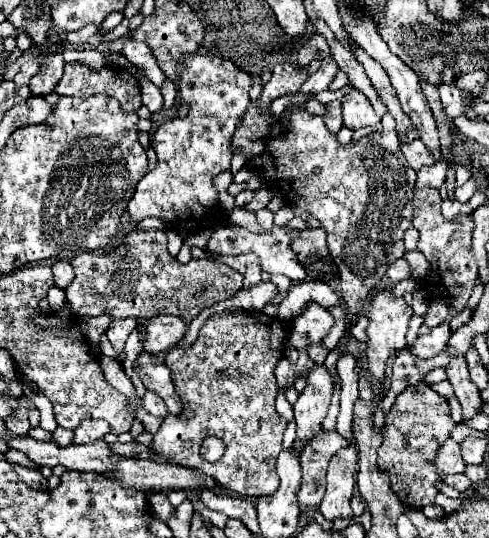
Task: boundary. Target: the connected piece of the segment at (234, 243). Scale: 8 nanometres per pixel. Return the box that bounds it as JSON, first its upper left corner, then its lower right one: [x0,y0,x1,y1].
[207,227,305,283]

